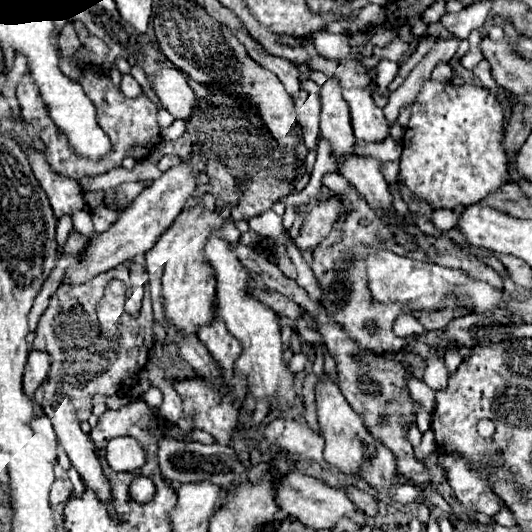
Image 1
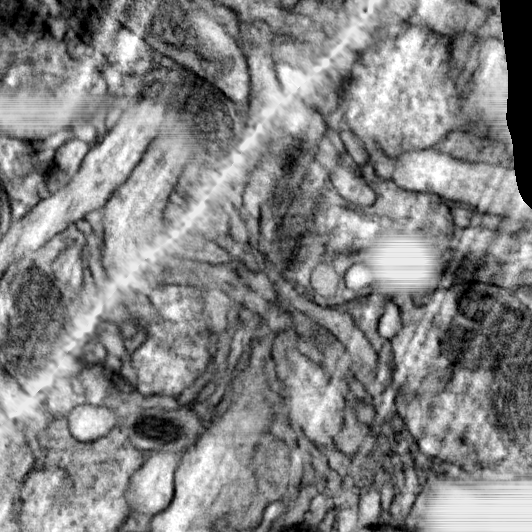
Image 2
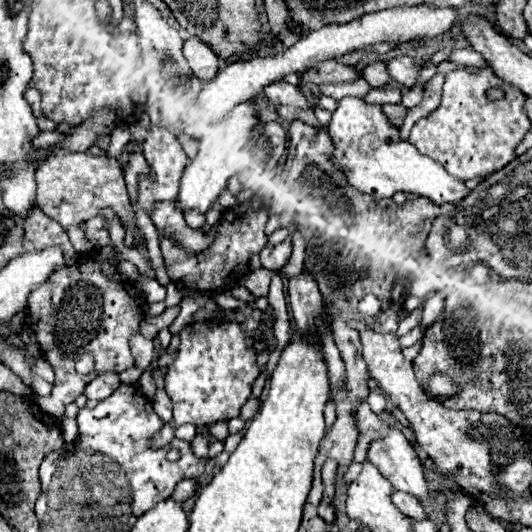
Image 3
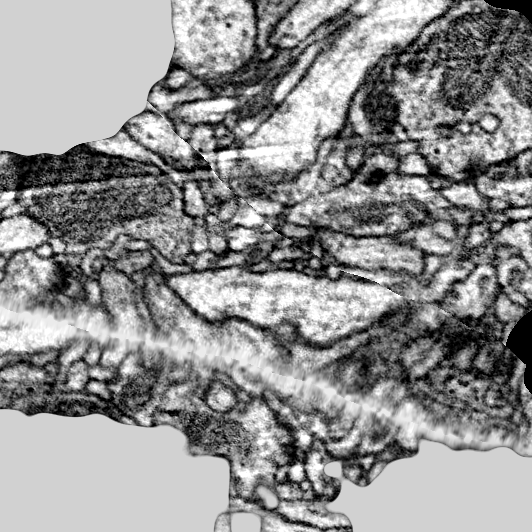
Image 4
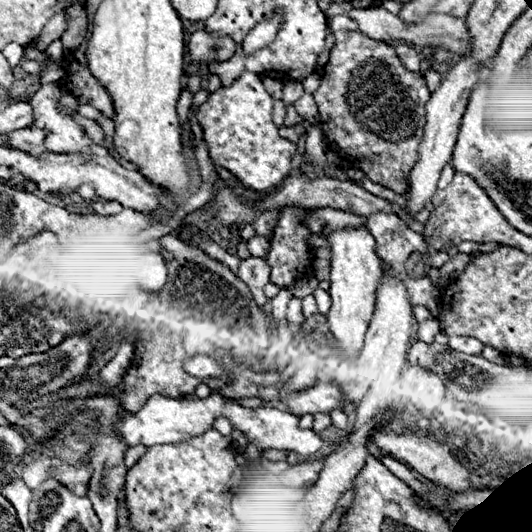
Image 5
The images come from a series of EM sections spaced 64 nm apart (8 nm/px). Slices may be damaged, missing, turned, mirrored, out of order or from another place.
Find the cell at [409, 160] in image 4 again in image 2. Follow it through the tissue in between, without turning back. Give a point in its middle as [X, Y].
[365, 317]

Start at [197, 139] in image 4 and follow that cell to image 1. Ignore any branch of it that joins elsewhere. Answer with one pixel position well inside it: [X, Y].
[318, 225]

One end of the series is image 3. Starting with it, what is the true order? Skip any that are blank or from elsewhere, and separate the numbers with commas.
3, 5, 2, 1, 4

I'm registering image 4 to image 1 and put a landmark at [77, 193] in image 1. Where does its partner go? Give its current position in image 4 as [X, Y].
[85, 362]

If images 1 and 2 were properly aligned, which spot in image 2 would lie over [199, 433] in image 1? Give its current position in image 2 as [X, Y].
[159, 397]

